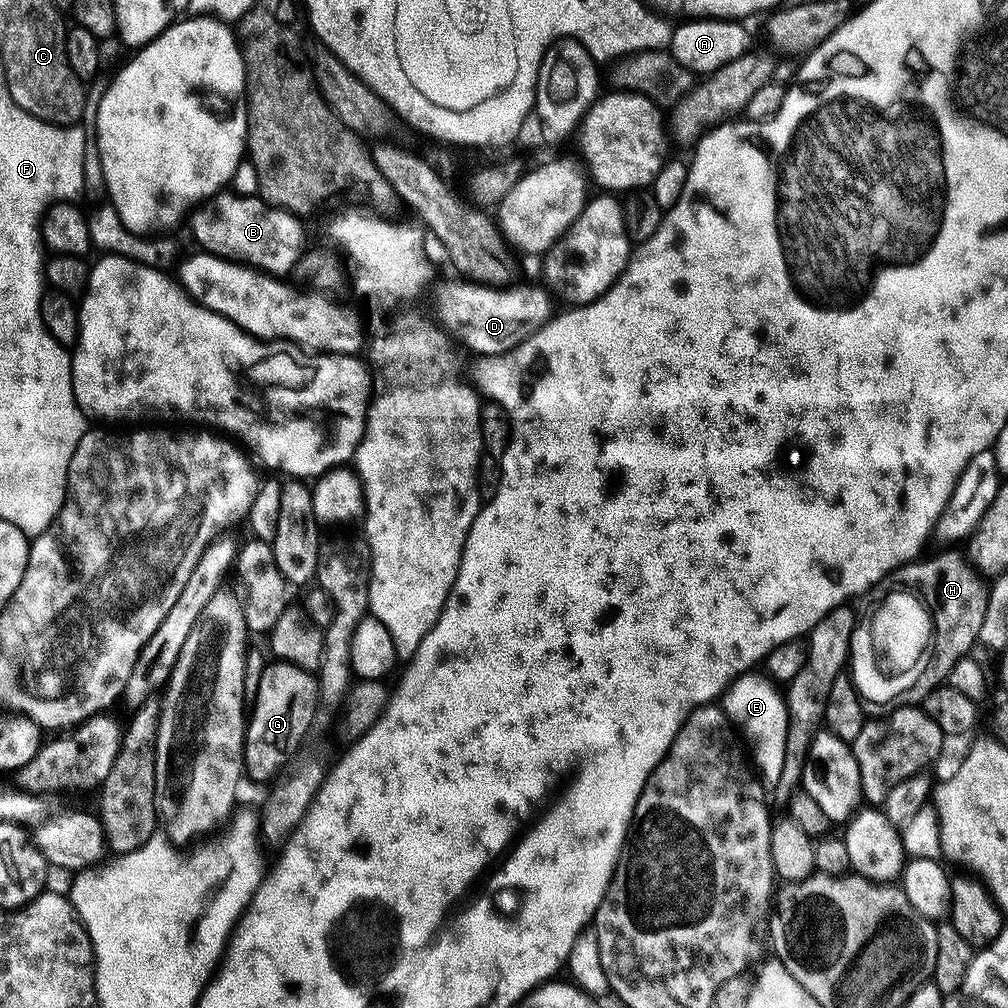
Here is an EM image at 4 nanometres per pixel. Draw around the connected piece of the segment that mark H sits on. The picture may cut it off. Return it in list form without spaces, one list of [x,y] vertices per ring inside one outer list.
[[[940,552],[929,560],[920,558],[913,563],[903,564],[894,573],[894,580],[900,583],[897,585],[912,589],[915,593],[923,593],[928,604],[931,604],[932,615],[936,618],[935,656],[927,668],[922,668],[914,688],[914,698],[919,698],[921,702],[937,686],[947,681],[950,666],[954,666],[954,662],[969,655],[973,651],[972,647],[977,647],[982,630],[982,618],[986,618],[989,585],[975,567],[963,555],[961,556],[956,552]]]

